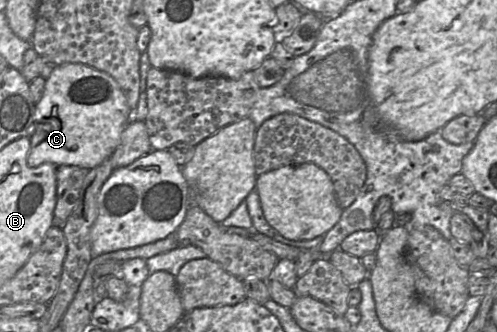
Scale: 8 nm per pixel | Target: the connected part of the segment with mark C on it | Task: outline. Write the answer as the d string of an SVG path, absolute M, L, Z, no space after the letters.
M82 63L57 65L46 79L41 100L35 104L27 163L30 167L53 163L95 168L111 158L130 121L125 94L111 75Z

